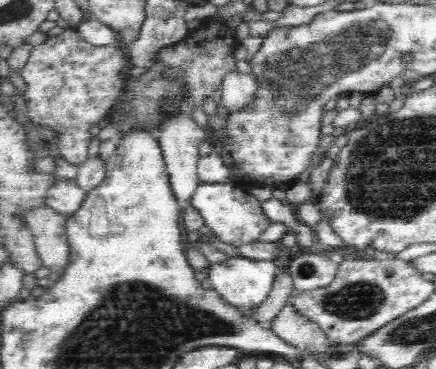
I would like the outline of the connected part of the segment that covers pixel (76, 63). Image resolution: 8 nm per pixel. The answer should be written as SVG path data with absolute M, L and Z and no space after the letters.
M70 28L56 38L48 38L48 42L33 46L21 74L27 84L23 94L27 115L32 123L54 129L63 161L78 167L89 158L90 127L104 123L122 98L126 76L119 72L126 67L130 68L126 49L118 43L91 45Z

